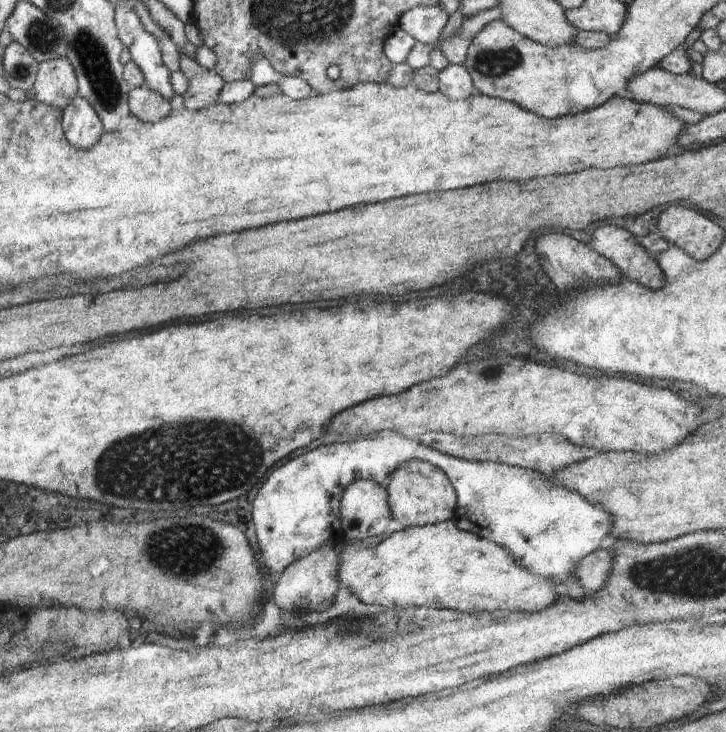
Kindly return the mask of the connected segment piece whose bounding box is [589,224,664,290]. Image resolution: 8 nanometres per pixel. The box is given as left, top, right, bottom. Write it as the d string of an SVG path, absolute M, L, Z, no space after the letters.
M604 224L592 232L589 245L598 254L611 260L624 278L640 286L662 288L664 276L660 266L627 230L612 224Z

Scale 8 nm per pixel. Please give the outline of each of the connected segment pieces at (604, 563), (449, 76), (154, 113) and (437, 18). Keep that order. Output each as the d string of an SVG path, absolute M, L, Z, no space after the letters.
M599 548L580 560L580 564L572 572L574 576L572 580L576 580L576 584L580 584L584 592L594 594L604 586L610 570L612 570L612 554L606 549Z
M450 65L448 68L444 68L439 71L438 80L439 91L450 100L470 98L472 92L476 92L476 86L463 65Z
M148 86L131 87L128 94L128 108L138 120L148 124L166 118L172 109L171 101L150 90Z
M416 6L400 16L399 28L416 42L422 44L436 44L436 40L446 26L449 16L443 6Z

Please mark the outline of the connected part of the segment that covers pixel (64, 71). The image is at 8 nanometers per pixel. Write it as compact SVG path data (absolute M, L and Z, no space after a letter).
M64 57L39 63L33 89L38 102L63 111L78 95L77 78L70 61Z

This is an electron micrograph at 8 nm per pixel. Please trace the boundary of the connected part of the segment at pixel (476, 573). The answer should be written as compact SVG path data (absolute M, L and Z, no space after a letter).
M454 520L423 527L408 527L392 533L374 547L360 548L343 541L338 566L338 584L347 588L360 602L380 606L430 606L430 608L458 608L460 612L540 612L556 602L564 590L549 577L536 576L522 568L512 554L499 544L460 530Z

